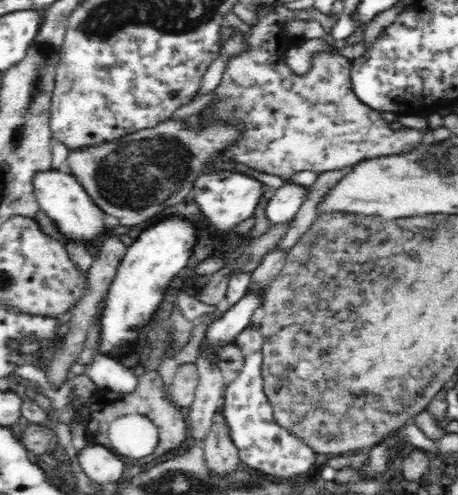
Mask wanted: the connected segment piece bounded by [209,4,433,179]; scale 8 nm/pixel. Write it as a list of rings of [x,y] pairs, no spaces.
[[[278,4],[269,8],[260,9],[257,14],[258,22],[252,26],[250,26],[251,31],[249,34],[244,34],[240,32],[236,28],[232,28],[230,25],[225,24],[221,28],[221,38],[219,41],[219,45],[221,45],[230,35],[234,33],[240,33],[242,37],[244,37],[244,41],[246,41],[246,50],[242,50],[237,54],[232,54],[228,60],[226,60],[226,68],[224,68],[224,74],[222,76],[222,80],[220,84],[216,87],[214,91],[214,100],[209,105],[214,105],[220,107],[217,109],[218,115],[230,115],[231,111],[236,111],[236,114],[240,115],[245,121],[246,127],[246,137],[238,146],[234,149],[230,150],[231,159],[234,162],[242,163],[246,165],[248,168],[252,168],[255,171],[264,172],[270,175],[276,175],[282,177],[282,179],[288,179],[293,175],[293,173],[297,173],[299,171],[314,171],[315,173],[324,173],[324,172],[332,172],[332,170],[342,170],[342,168],[352,168],[354,165],[360,163],[362,159],[372,159],[378,157],[386,157],[391,155],[398,155],[401,153],[412,153],[415,149],[420,148],[428,137],[431,137],[433,129],[414,129],[414,127],[404,127],[400,130],[392,130],[388,121],[380,116],[380,112],[370,108],[367,104],[364,104],[360,101],[352,88],[351,83],[351,60],[348,58],[339,55],[337,53],[337,49],[328,50],[328,51],[320,51],[312,54],[312,57],[307,61],[312,63],[312,66],[308,70],[306,74],[297,75],[294,73],[290,67],[288,67],[286,63],[286,59],[277,59],[273,55],[271,55],[271,51],[276,45],[276,42],[279,38],[286,38],[287,32],[283,29],[283,26],[291,20],[295,20],[298,18],[292,18],[293,10],[290,10],[286,7],[282,7],[282,4]]]

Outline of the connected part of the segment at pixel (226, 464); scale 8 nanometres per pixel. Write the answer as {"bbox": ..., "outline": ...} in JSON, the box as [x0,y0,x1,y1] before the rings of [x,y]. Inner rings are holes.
{"bbox":[200,404,242,475],"outline":[[[220,404],[216,414],[214,414],[210,432],[200,442],[203,445],[202,450],[209,469],[218,475],[227,475],[235,467],[242,464],[239,459],[238,447],[234,445],[233,439],[230,438],[230,429],[228,429],[228,424],[223,417],[224,414]]]}

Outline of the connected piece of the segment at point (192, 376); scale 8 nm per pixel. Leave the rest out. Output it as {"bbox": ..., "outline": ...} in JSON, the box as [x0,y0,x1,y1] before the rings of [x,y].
{"bbox":[168,363,198,408],"outline":[[[194,363],[180,364],[173,382],[168,385],[168,399],[178,408],[190,406],[195,398],[194,390],[198,383],[197,366]]]}

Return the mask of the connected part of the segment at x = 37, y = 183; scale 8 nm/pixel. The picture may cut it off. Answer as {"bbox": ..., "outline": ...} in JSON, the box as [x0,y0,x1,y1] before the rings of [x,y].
{"bbox":[33,169,112,244],"outline":[[[54,169],[38,173],[33,178],[35,200],[40,210],[44,211],[52,219],[58,230],[78,242],[92,244],[105,239],[106,221],[112,220],[104,216],[101,208],[93,201],[76,177],[71,174],[62,174]]]}

